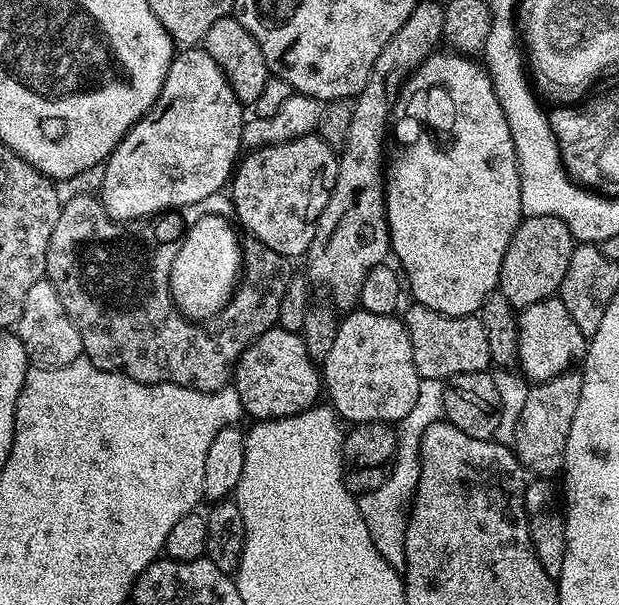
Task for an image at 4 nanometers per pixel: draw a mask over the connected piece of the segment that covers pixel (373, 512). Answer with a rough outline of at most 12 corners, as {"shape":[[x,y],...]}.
{"shape":[[421,379],[379,489],[360,496],[379,557],[405,565],[421,438],[442,422],[445,383]]}

